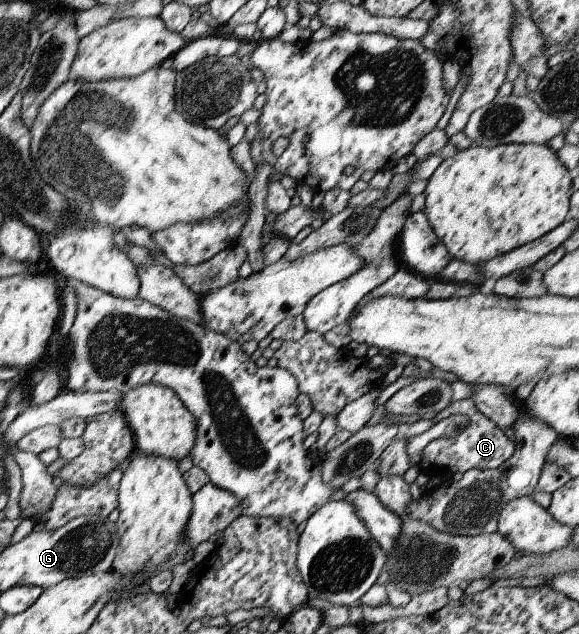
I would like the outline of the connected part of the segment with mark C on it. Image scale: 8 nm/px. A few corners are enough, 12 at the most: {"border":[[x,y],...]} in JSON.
{"border":[[471,398],[433,419],[467,415],[455,437],[423,449],[420,473],[445,483],[505,464],[516,445]]}

